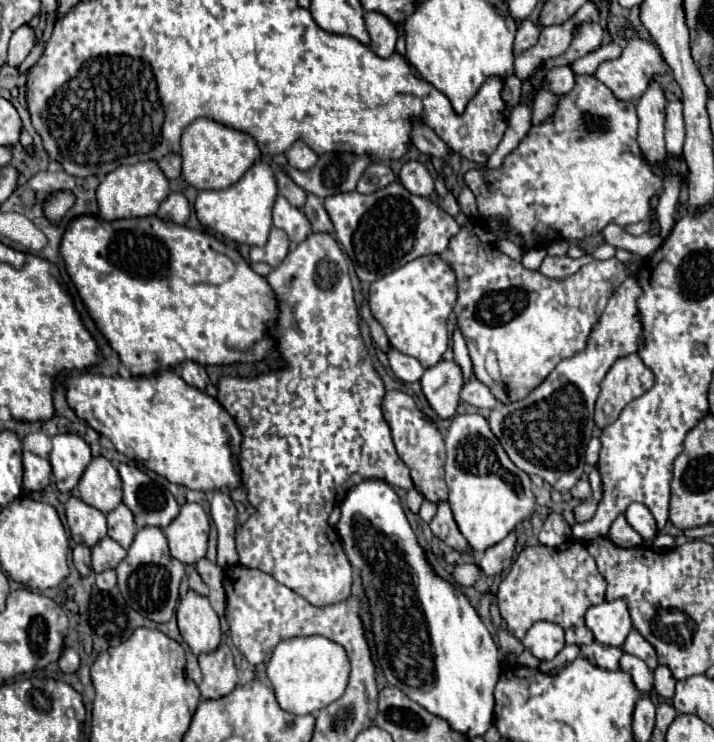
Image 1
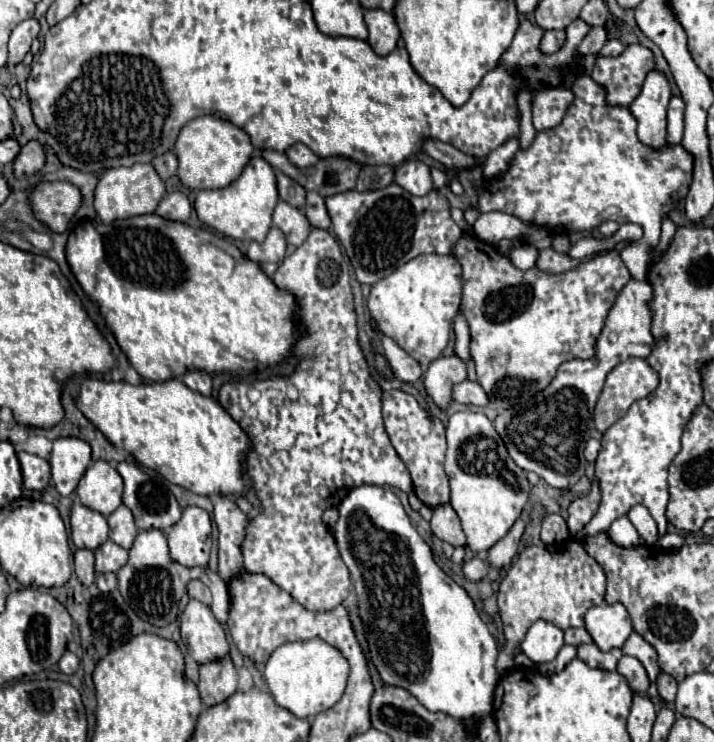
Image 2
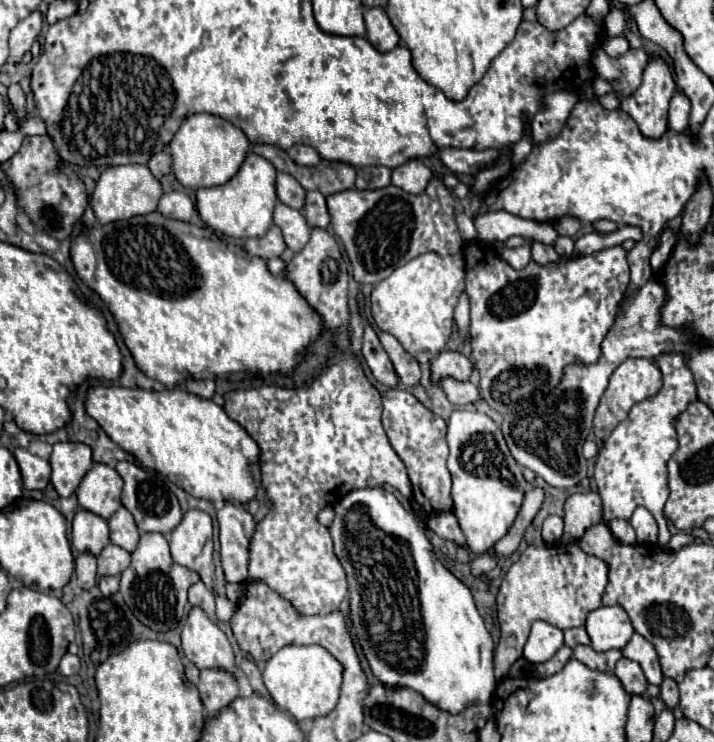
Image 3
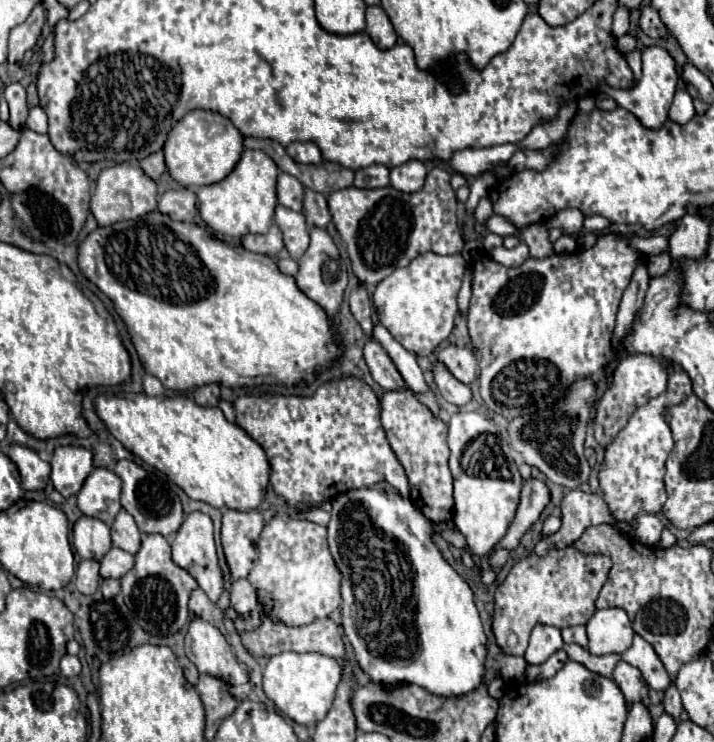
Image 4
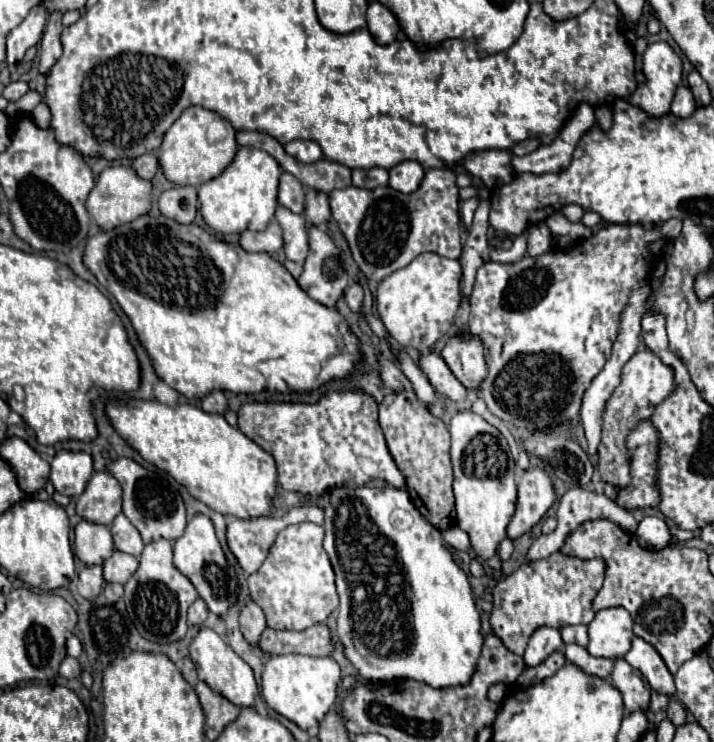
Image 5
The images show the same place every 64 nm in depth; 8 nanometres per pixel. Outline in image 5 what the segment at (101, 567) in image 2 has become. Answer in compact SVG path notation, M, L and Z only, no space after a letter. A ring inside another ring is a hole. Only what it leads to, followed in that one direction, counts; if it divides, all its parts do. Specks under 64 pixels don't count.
M114 550L110 558L104 560L102 570L104 570L104 580L106 582L118 582L124 584L138 568L138 558L120 550Z

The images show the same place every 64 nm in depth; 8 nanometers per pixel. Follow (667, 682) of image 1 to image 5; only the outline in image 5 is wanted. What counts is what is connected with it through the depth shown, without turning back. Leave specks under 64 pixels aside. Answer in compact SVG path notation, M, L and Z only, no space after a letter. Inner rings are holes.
M676 696L670 698L670 702L666 706L666 714L668 714L668 718L672 720L674 726L682 726L686 722L686 710L684 710L684 706L680 704L680 700Z

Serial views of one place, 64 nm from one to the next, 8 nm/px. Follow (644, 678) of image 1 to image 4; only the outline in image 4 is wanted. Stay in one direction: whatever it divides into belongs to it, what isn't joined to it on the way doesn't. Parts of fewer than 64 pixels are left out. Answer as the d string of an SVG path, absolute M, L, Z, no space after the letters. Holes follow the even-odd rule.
M620 660L614 668L614 674L612 674L612 680L620 686L622 694L626 696L626 702L632 704L632 702L642 702L646 700L648 696L648 684L646 680L642 678L640 670L630 666L628 662Z

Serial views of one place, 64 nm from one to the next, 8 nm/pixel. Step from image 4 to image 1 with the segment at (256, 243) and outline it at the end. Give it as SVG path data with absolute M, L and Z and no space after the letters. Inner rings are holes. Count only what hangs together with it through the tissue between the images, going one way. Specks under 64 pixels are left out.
M272 228L266 246L250 248L250 260L252 262L266 262L272 268L276 268L286 258L288 246L290 246L290 238L286 236L286 232L282 232L280 228Z

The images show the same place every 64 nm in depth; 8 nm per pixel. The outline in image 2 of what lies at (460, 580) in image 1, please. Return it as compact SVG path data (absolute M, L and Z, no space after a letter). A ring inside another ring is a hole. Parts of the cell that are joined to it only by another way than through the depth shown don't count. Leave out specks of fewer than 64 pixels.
M474 556L470 562L462 564L462 574L470 582L480 582L488 574L488 564L484 560L480 560L478 556Z

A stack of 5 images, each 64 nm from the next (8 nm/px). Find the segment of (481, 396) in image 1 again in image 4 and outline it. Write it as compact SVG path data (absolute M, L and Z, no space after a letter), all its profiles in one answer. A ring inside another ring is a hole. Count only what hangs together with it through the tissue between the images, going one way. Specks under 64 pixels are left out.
M434 364L434 380L440 388L440 394L444 396L444 400L448 400L450 404L456 406L464 406L472 400L472 390L470 386L458 382L442 364Z

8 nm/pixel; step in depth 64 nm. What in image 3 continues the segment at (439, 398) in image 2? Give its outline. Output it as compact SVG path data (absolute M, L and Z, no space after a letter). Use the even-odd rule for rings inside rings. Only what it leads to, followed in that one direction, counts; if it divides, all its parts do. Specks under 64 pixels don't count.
M444 350L430 364L430 380L432 380L432 384L440 384L442 378L446 378L446 376L464 382L464 380L470 378L470 374L472 374L472 362L460 352Z

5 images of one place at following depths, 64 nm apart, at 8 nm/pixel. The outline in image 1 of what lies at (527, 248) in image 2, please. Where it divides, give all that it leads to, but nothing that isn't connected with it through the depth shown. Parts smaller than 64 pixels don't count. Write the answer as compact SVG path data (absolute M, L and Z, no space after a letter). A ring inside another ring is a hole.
M544 248L528 250L528 252L524 252L524 256L522 256L522 266L524 266L524 268L530 268L530 270L538 270L544 258L546 258L546 250L544 250Z

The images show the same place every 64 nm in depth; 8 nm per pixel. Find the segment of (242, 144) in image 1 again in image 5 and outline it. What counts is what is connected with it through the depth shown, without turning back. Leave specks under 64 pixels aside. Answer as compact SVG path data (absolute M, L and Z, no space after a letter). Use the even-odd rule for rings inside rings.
M190 106L182 112L182 116L168 128L168 132L164 134L162 146L158 150L158 160L160 166L164 170L164 176L174 182L174 184L182 184L182 186L200 186L216 176L220 176L224 172L224 168L234 160L236 152L238 152L238 144L236 144L236 136L234 136L234 126L220 118L216 112L206 110L202 106ZM218 122L220 130L216 134L210 134L210 126Z

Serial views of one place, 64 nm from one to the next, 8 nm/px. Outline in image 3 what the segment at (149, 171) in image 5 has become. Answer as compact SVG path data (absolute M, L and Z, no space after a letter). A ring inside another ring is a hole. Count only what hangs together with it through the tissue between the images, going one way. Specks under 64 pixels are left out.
M166 150L166 152L154 154L154 156L150 158L150 162L148 162L148 168L150 168L150 172L152 172L156 178L162 178L162 176L170 174L170 172L172 172L172 156L170 156L170 152Z

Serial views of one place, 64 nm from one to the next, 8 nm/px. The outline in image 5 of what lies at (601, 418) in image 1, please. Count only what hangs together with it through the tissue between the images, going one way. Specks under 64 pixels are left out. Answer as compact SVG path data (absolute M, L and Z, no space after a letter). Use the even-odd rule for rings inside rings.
M648 348L638 350L622 368L620 374L620 384L608 398L604 406L604 416L602 416L602 440L598 446L598 468L602 474L602 480L612 484L612 486L624 486L630 482L630 454L626 452L626 434L634 428L634 424L642 418L648 418L666 396L670 396L674 390L674 370L664 366L662 360L650 352Z

